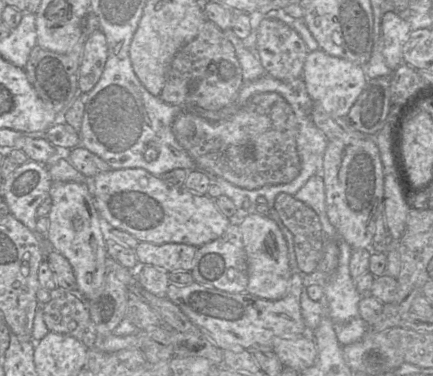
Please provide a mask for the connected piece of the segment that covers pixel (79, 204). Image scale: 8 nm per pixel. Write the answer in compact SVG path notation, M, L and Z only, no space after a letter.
M93 180L88 183L53 182L50 197L49 229L46 239L53 250L62 254L71 264L77 283L77 293L89 301L97 297L97 290L106 277L106 231L93 198Z

